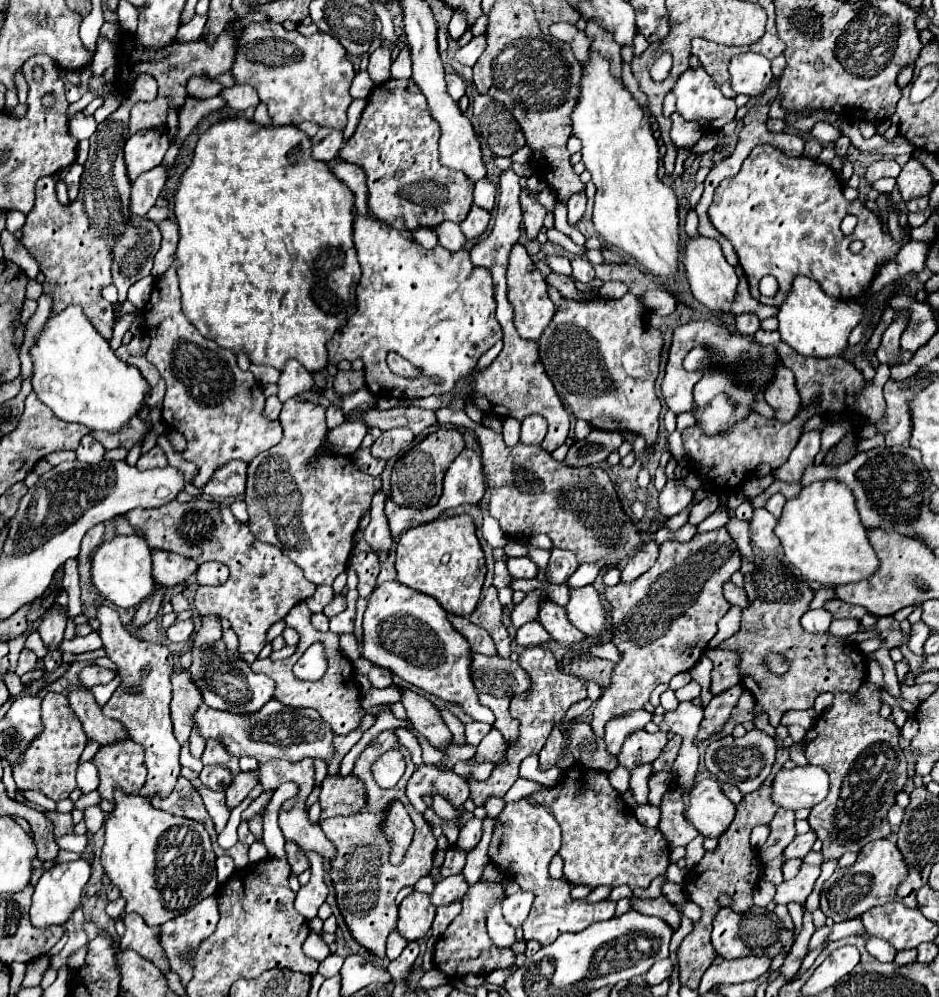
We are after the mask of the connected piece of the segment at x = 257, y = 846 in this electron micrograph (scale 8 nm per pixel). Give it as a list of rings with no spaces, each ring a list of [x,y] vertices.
[[[252,843],[252,845],[250,845],[250,863],[252,863],[252,865],[260,863],[260,861],[266,859],[266,857],[268,857],[268,851],[266,851],[266,847],[264,847],[262,843]]]

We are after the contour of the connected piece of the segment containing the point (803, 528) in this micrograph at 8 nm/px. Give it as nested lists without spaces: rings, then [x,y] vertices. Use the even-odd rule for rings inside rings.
[[[816,481],[804,487],[798,499],[786,501],[774,533],[782,541],[788,561],[810,581],[838,587],[870,579],[878,571],[880,561],[860,523],[854,495],[840,481]]]

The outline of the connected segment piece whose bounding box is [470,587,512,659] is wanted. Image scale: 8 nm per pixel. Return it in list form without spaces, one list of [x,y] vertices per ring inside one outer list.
[[[494,587],[488,589],[482,605],[470,615],[470,621],[484,627],[492,635],[499,656],[505,659],[510,657],[512,639],[510,639],[506,627],[502,625],[502,605],[498,601],[498,591]]]

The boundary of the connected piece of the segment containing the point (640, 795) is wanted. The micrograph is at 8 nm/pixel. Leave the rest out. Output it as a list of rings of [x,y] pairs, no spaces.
[[[644,765],[644,767],[634,769],[630,773],[630,789],[634,791],[634,799],[640,805],[642,803],[648,803],[650,773],[652,773],[652,767],[650,765]]]

